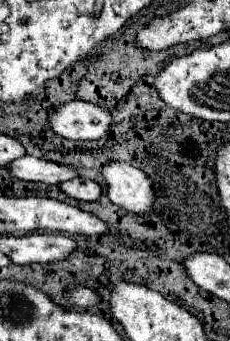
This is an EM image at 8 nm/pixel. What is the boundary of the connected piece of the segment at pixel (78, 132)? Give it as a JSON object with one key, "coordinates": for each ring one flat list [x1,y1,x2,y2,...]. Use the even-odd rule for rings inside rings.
{"coordinates":[[85,101,63,103,49,115,49,127,65,139,101,139,111,125,111,113,99,105]]}

